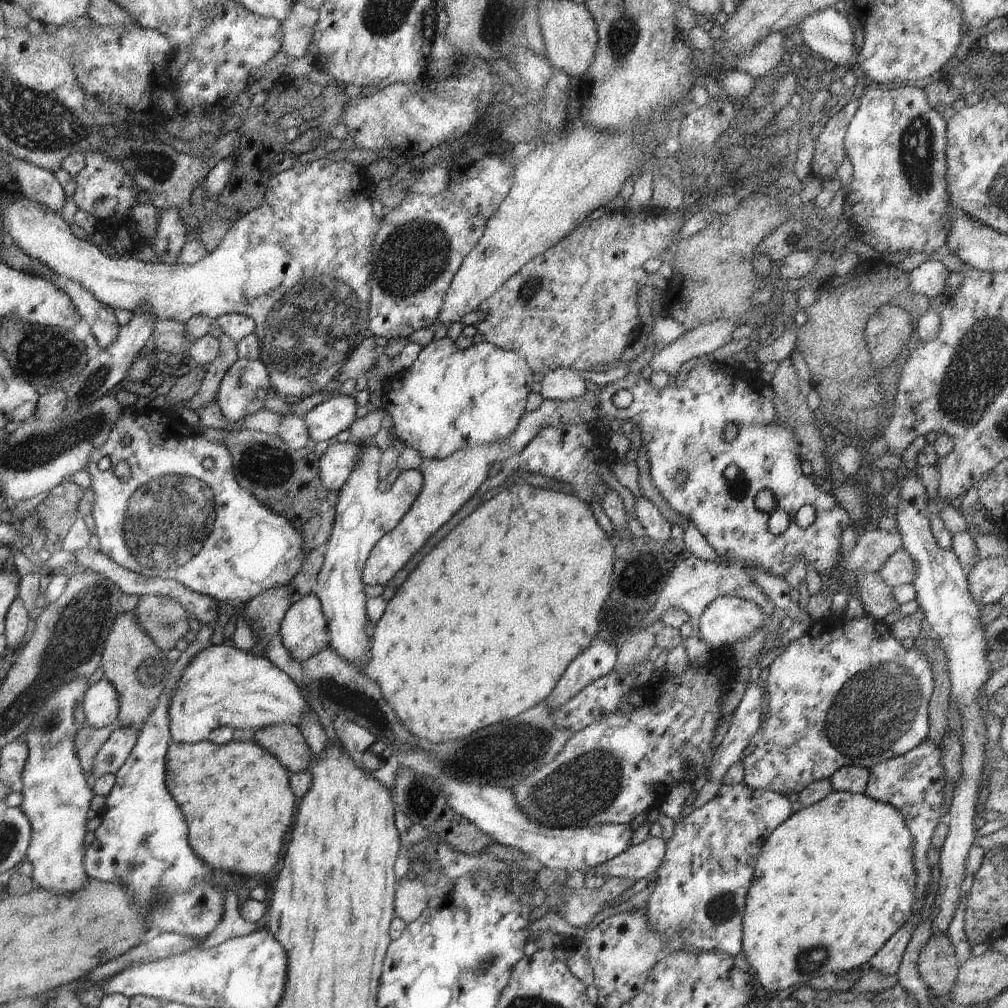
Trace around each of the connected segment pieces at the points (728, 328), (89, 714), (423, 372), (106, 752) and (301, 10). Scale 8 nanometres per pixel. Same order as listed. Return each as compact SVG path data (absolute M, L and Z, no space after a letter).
M718 320L688 330L654 355L648 361L646 372L663 371L669 376L676 375L685 362L704 355L711 356L716 349L731 343L736 328L730 320Z
M106 678L89 686L82 704L86 715L84 720L90 726L103 728L118 723L119 695Z
M443 338L427 344L420 352L418 360L408 370L402 370L390 377L381 410L392 416L394 430L400 442L416 450L422 458L442 460L468 446L498 444L510 438L522 416L526 414L532 383L533 373L529 365L516 352L485 342L462 346Z
M118 726L94 758L93 780L106 774L115 774L128 759L136 745L138 736L139 731L136 728Z
M296 2L290 16L281 23L281 50L288 61L303 58L313 43L313 27L318 22L319 8L308 8L304 2Z

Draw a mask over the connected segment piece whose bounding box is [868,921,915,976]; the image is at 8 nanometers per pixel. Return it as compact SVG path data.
M906 922L895 936L892 936L882 948L880 952L874 954L868 962L872 970L878 970L882 974L894 975L898 973L904 952L912 939L912 932L915 926L912 922Z

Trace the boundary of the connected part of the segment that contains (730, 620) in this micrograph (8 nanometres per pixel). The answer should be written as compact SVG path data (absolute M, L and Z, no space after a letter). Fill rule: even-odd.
M719 597L706 606L699 628L710 650L750 638L770 620L754 602L738 597Z

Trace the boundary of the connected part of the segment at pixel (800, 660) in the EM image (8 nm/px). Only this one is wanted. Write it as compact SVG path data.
M864 615L862 618L854 618L854 620L830 616L813 622L802 638L790 642L786 646L786 650L780 654L780 657L774 658L762 681L766 690L766 708L768 708L768 714L772 716L766 718L758 735L753 738L754 752L742 759L744 762L743 783L753 790L777 791L779 794L786 796L792 794L792 792L799 794L806 786L813 784L815 781L829 780L832 774L835 774L844 766L865 767L869 770L880 762L887 762L896 756L910 752L910 750L927 740L930 725L929 701L932 697L932 690L935 688L935 684L932 682L932 670L921 653L914 648L906 650L900 641L889 634L889 626L884 622L875 622L872 616Z

